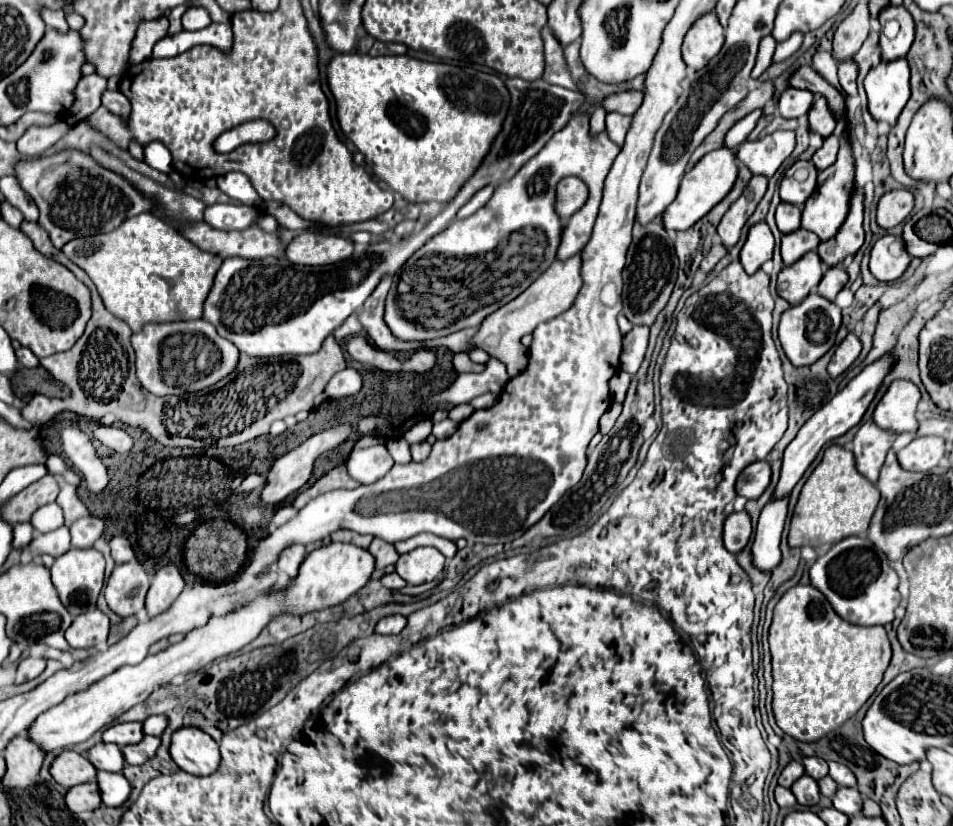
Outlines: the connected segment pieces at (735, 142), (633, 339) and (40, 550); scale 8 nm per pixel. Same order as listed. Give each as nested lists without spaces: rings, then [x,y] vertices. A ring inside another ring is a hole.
[[[762,109],[754,110],[751,114],[747,114],[745,118],[741,118],[739,122],[735,122],[735,126],[731,126],[729,132],[727,132],[727,136],[725,136],[725,146],[737,148],[739,144],[743,144],[751,133],[751,130],[755,128],[762,114]]]
[[[633,326],[629,334],[623,336],[623,350],[621,350],[621,370],[629,372],[631,376],[639,370],[649,340],[647,326]]]
[[[61,526],[53,532],[47,534],[35,534],[31,544],[27,546],[31,550],[31,556],[41,556],[41,554],[51,554],[51,556],[61,556],[71,548],[69,542],[69,528]]]

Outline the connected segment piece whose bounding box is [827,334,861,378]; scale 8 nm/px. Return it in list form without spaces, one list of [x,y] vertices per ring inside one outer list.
[[[847,334],[847,338],[837,346],[837,350],[835,350],[835,354],[827,366],[829,376],[831,378],[841,376],[857,360],[859,352],[861,352],[861,342],[853,334]]]

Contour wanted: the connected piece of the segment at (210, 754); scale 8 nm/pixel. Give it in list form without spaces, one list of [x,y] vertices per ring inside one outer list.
[[[183,728],[173,734],[171,758],[183,772],[195,776],[209,776],[219,768],[219,746],[217,742],[199,728]]]

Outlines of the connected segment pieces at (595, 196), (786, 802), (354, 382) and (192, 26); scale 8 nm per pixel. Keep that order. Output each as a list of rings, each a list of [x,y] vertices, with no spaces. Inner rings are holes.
[[[587,114],[575,116],[511,180],[495,188],[487,206],[479,208],[473,216],[465,220],[453,220],[441,234],[431,238],[431,242],[427,242],[421,250],[417,250],[397,270],[395,282],[391,286],[391,294],[387,296],[387,306],[385,306],[385,318],[387,318],[387,326],[391,326],[391,332],[395,332],[395,336],[403,340],[429,340],[437,336],[447,336],[461,328],[479,326],[489,314],[493,314],[495,310],[499,310],[501,306],[517,298],[523,290],[527,290],[529,284],[537,280],[539,274],[553,264],[555,252],[557,252],[559,262],[565,262],[571,256],[579,254],[591,238],[591,230],[593,230],[597,210],[601,204],[604,181],[620,150],[619,146],[615,146],[607,138],[605,132],[599,136],[589,136]],[[565,176],[585,178],[587,188],[589,188],[589,198],[583,204],[583,208],[579,208],[563,224],[553,210],[553,196],[555,196],[555,184]]]
[[[777,786],[777,788],[775,788],[775,800],[777,800],[779,808],[791,808],[791,806],[797,804],[793,792],[787,790],[787,788],[783,788],[783,786]]]
[[[350,367],[341,370],[341,372],[337,372],[331,380],[329,380],[329,384],[327,384],[327,388],[325,388],[325,394],[329,396],[329,398],[345,398],[345,396],[353,396],[353,394],[357,394],[359,390],[361,390],[363,384],[362,377],[360,373]]]
[[[187,8],[183,14],[183,28],[185,30],[203,30],[211,24],[211,16],[207,14],[205,8]]]

